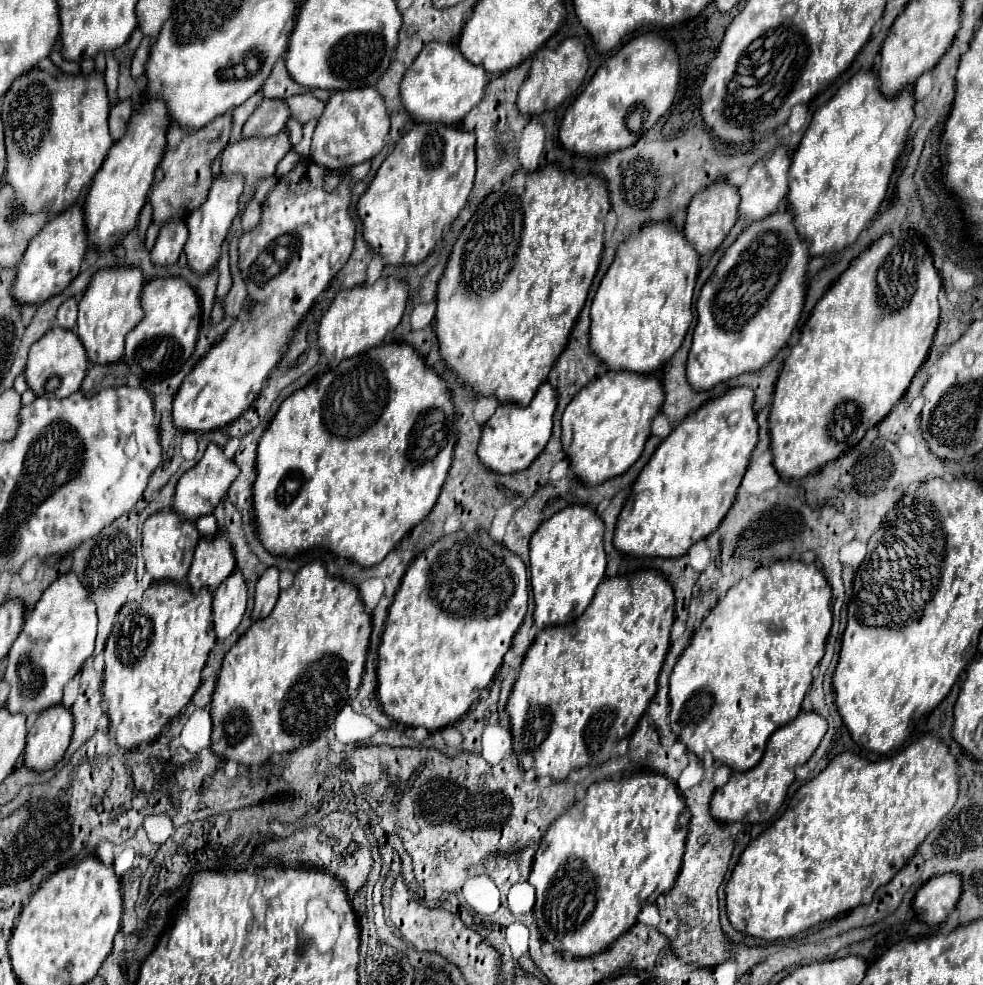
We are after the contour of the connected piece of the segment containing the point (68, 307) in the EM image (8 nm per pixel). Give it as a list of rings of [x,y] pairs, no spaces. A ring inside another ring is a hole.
[[[68,298],[60,308],[58,308],[58,324],[66,330],[74,330],[76,326],[76,314],[78,314],[78,302],[74,298]]]

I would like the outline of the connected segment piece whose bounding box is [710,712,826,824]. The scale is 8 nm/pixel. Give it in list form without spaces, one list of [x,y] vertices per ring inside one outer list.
[[[800,712],[792,722],[776,730],[770,740],[768,748],[760,760],[758,766],[746,772],[734,772],[726,786],[718,788],[712,796],[712,816],[718,822],[740,822],[746,820],[750,824],[754,822],[766,822],[770,820],[778,808],[782,806],[788,786],[794,780],[794,772],[798,766],[806,764],[814,750],[818,748],[822,736],[826,732],[826,720],[818,716],[816,712]]]

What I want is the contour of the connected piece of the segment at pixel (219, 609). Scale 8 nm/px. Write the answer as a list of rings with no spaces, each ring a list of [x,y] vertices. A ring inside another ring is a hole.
[[[236,570],[218,590],[214,592],[214,606],[216,606],[216,636],[218,640],[226,640],[242,622],[242,616],[246,612],[248,602],[248,588],[244,582],[244,576]],[[218,592],[218,594],[216,594]]]

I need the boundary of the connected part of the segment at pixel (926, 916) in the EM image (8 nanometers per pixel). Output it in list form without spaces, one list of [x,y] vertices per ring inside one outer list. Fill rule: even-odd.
[[[956,874],[932,876],[914,896],[914,912],[920,922],[940,924],[954,910],[962,894],[962,878]]]

